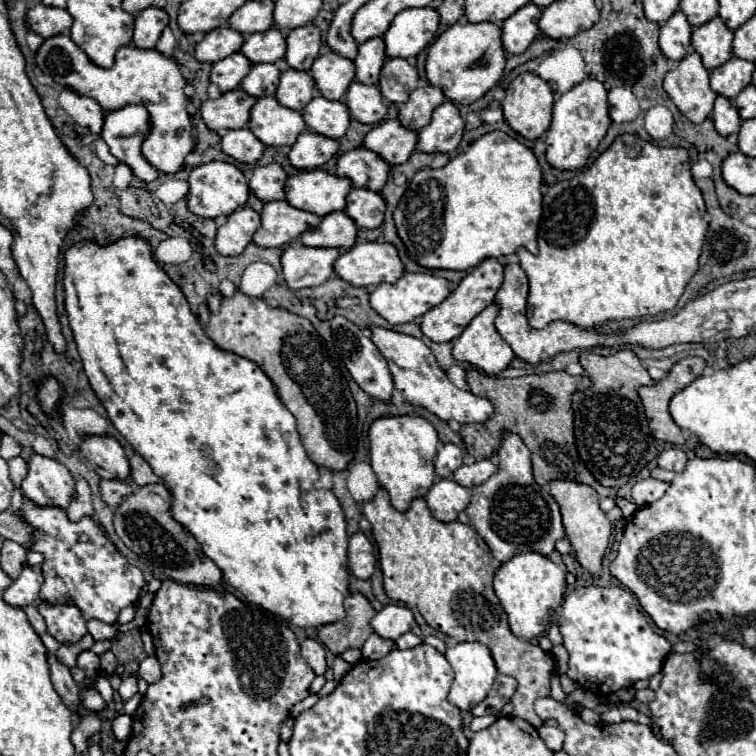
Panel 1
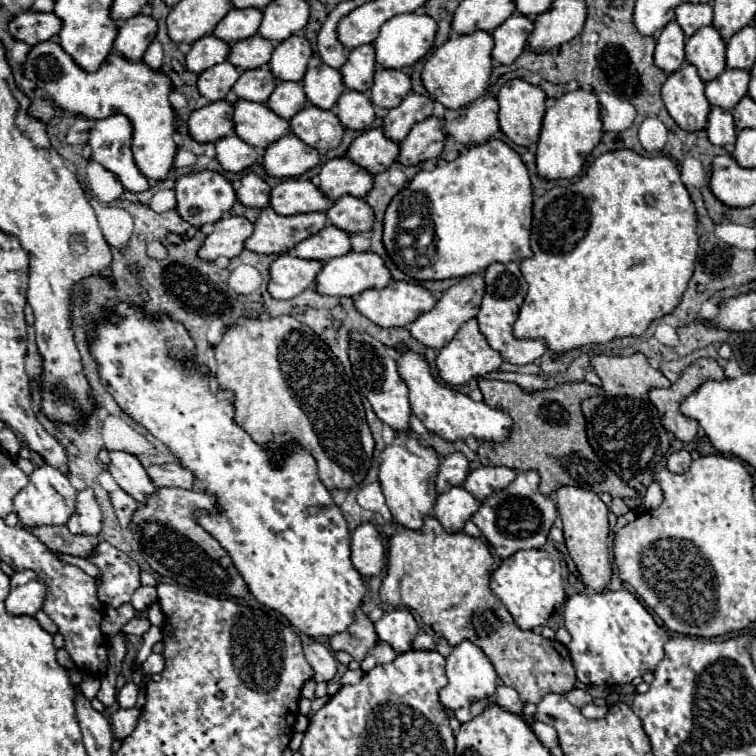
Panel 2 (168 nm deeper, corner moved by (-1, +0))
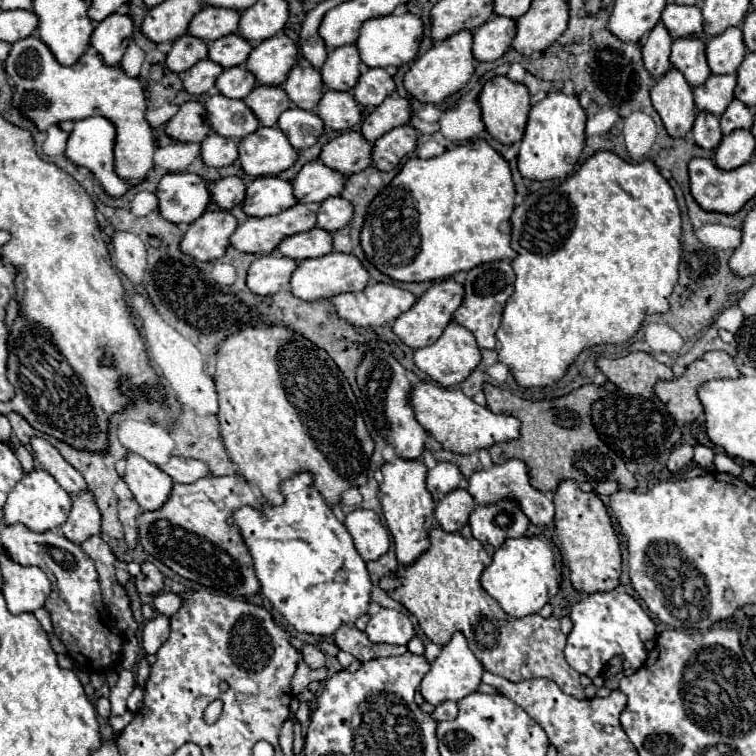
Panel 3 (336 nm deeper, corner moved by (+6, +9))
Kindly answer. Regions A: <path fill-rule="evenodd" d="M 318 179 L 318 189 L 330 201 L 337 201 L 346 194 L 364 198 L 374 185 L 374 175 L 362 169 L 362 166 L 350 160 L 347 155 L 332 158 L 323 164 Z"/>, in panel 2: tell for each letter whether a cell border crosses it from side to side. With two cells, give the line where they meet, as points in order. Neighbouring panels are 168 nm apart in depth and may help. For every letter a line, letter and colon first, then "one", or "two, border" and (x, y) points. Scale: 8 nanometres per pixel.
A: one

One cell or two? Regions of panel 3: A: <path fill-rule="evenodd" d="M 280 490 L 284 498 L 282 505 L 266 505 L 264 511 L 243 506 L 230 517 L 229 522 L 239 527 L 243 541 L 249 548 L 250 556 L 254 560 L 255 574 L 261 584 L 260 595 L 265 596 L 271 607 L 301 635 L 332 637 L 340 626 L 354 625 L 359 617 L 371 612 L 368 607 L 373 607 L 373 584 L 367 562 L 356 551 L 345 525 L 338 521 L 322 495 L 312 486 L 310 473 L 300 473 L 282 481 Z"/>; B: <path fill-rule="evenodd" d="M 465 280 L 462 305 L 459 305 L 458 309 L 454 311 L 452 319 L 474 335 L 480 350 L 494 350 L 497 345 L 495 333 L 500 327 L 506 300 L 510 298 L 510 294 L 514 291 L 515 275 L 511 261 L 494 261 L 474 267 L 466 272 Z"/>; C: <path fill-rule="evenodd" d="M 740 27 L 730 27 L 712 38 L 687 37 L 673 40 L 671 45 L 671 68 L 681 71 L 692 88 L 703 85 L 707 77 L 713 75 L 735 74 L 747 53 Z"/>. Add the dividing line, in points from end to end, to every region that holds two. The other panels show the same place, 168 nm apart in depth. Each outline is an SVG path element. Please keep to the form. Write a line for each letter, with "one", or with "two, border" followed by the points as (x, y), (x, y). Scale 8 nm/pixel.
A: one
B: one
C: two, border (706, 39), (704, 41), (705, 59), (711, 73)

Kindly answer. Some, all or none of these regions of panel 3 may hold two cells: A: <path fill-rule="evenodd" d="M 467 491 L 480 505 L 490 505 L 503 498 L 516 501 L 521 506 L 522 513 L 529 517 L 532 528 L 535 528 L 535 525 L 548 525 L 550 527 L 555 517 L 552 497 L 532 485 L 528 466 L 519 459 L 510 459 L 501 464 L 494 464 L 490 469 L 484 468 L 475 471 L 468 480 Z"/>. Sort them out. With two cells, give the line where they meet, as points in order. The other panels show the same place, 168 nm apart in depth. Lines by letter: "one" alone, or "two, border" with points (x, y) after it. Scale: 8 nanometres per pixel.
A: one

